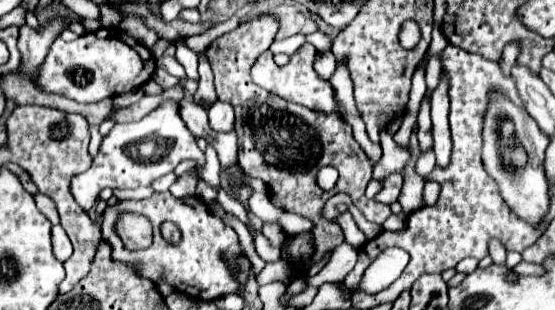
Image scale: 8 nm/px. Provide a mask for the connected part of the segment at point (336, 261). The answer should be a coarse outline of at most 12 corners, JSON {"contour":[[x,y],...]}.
{"contour":[[347,243],[333,249],[329,263],[315,277],[309,287],[341,283],[357,263],[357,249]]}

